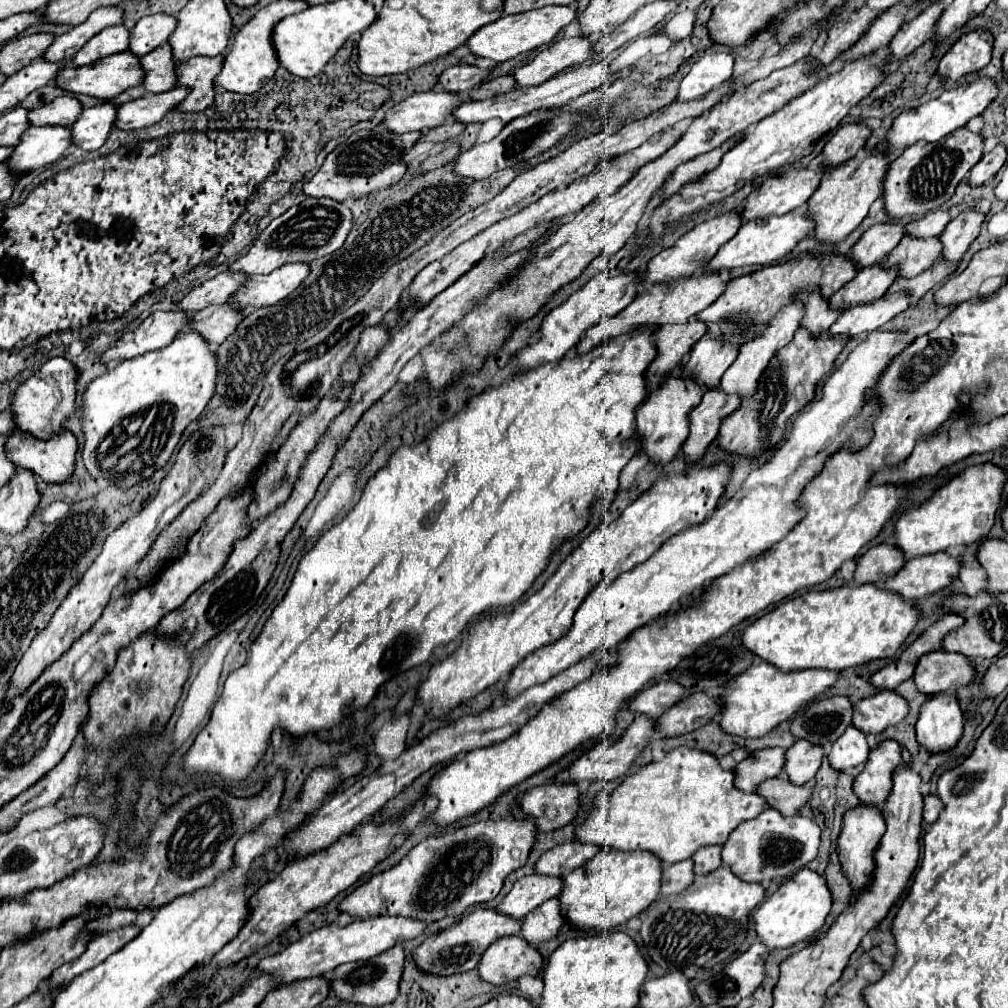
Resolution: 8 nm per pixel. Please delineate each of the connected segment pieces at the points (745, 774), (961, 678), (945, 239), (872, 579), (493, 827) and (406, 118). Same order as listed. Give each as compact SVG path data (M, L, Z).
M767 747L761 751L751 753L743 759L733 771L737 773L739 789L755 791L763 781L777 777L785 767L785 749L781 747Z
M939 649L919 659L913 679L921 693L937 695L967 687L977 679L977 671L965 655Z
M967 209L967 211L959 213L953 221L949 221L945 231L939 235L939 241L943 245L941 259L945 259L949 263L959 263L963 253L969 249L969 245L979 235L983 217L985 215L975 213L973 209Z
M881 543L865 551L855 569L855 583L883 583L905 565L905 553L897 545Z
M525 817L479 821L469 827L461 827L451 833L445 833L441 837L429 837L423 843L415 845L395 867L373 875L367 883L357 887L339 905L339 909L357 919L367 919L373 915L407 915L407 917L423 919L427 923L439 921L447 915L459 915L471 905L495 899L503 887L505 877L511 871L515 871L527 863L527 857L535 845L535 839L537 839L537 827L531 819L525 819Z
M431 89L425 93L417 93L397 103L387 111L383 123L393 133L407 131L429 131L437 125L443 125L457 107L465 101L457 93L449 93L445 89Z

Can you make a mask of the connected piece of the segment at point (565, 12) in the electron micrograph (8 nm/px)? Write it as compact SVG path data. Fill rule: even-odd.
M547 5L541 9L533 9L533 11L505 15L501 19L493 21L491 25L485 25L483 29L479 29L467 41L467 45L477 57L487 57L495 63L503 63L507 59L513 59L513 57L527 53L531 49L537 49L541 45L549 45L557 37L557 33L563 27L567 27L575 17L577 17L577 9L571 5Z

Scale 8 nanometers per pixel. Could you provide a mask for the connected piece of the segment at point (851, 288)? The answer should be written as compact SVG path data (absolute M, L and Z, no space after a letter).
M883 263L875 267L867 267L855 275L853 281L843 285L837 293L829 297L831 309L843 309L849 311L859 305L867 305L869 301L875 301L885 295L885 291L891 287L891 283L897 277L897 269L883 269Z

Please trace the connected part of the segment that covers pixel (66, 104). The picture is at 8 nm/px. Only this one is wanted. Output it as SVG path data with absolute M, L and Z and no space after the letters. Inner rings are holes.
M61 95L51 103L45 103L39 109L29 111L31 125L63 125L71 127L75 119L81 115L83 105L73 95Z

